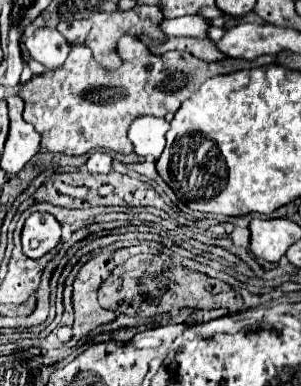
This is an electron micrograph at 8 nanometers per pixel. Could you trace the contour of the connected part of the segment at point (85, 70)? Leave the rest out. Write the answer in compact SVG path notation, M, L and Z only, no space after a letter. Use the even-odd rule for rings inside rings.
M131 35L119 39L117 51L123 65L117 71L105 71L93 59L89 47L73 45L67 61L59 69L33 75L27 83L21 83L19 95L25 101L23 119L41 135L41 149L65 155L83 155L91 149L133 153L133 145L127 137L133 119L143 115L165 117L167 113L175 113L177 107L213 75L253 69L275 61L275 57L257 57L253 61L227 57L205 63L183 51L151 55L147 45Z

